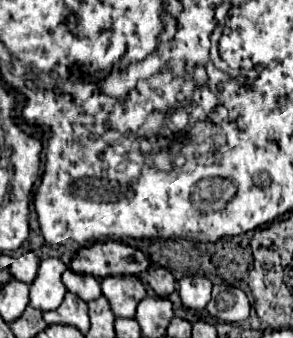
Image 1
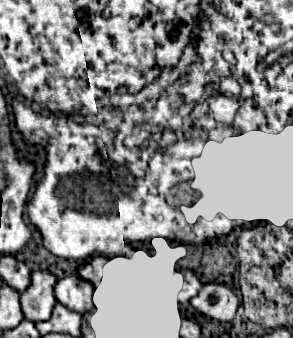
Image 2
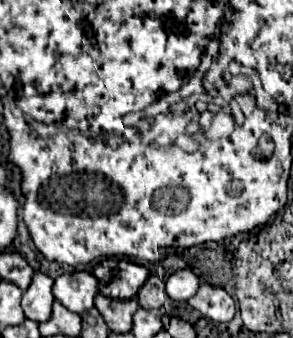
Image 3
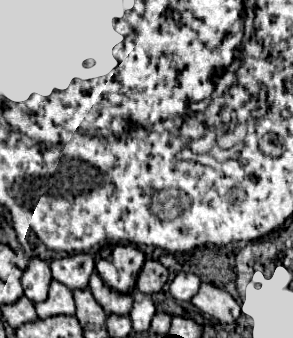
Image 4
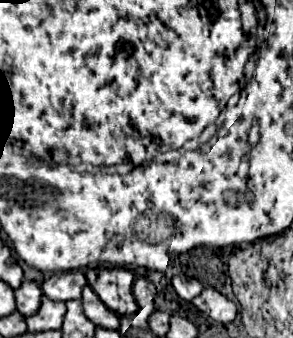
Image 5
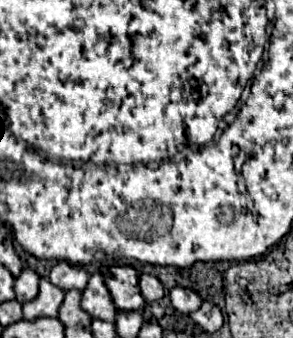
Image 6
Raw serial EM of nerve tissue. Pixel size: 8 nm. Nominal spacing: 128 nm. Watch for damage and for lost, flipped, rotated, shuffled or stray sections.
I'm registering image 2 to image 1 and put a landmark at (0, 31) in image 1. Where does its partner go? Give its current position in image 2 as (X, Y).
(11, 34)

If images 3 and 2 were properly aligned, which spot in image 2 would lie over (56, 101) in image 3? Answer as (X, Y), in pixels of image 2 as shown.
(54, 100)

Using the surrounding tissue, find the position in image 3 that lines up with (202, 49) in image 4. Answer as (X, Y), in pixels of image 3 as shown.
(195, 49)

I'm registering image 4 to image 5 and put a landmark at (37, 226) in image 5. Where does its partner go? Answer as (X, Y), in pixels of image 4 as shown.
(46, 208)

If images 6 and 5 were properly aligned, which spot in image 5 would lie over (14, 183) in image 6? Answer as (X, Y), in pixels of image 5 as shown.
(8, 198)

